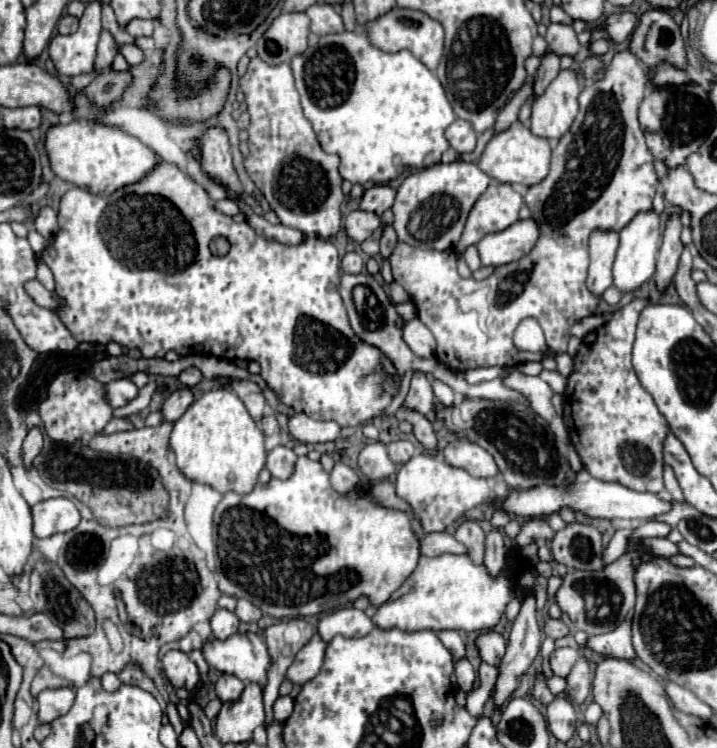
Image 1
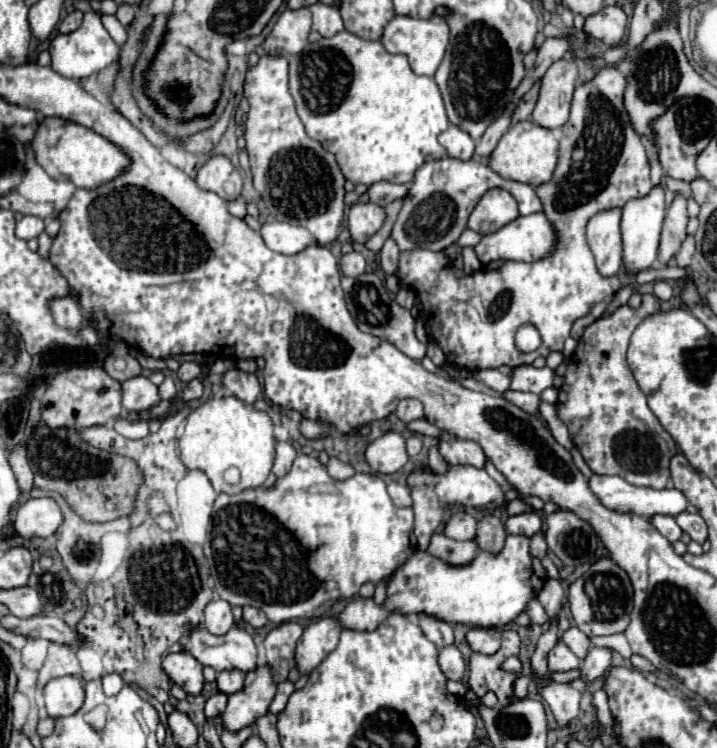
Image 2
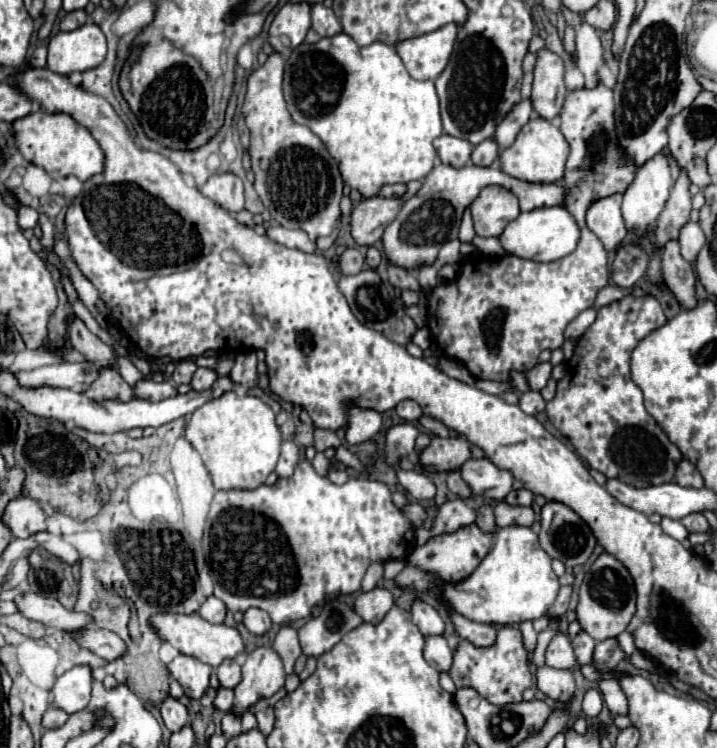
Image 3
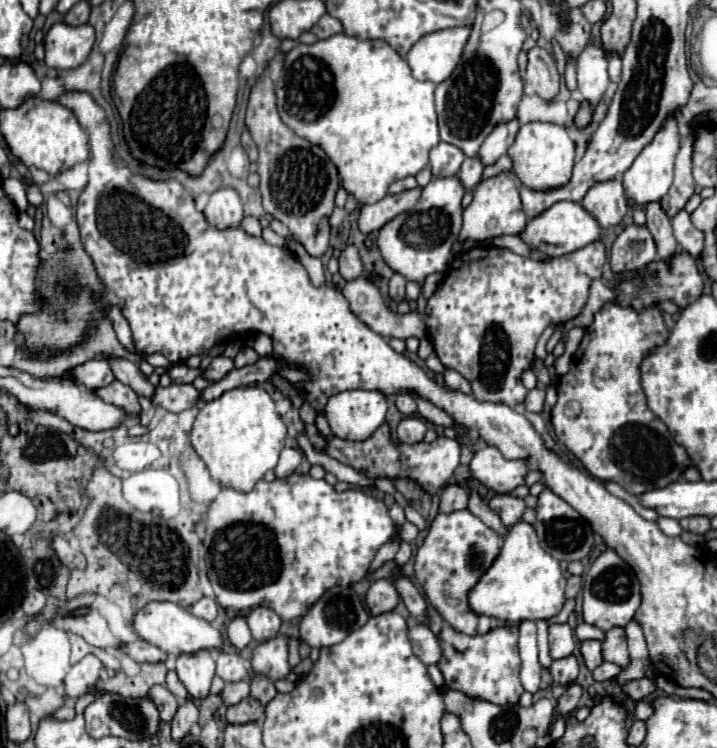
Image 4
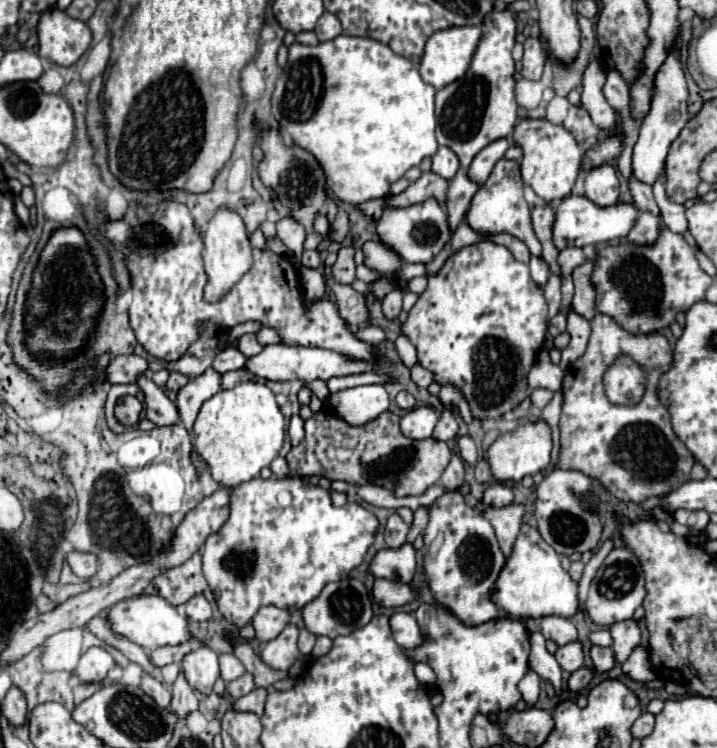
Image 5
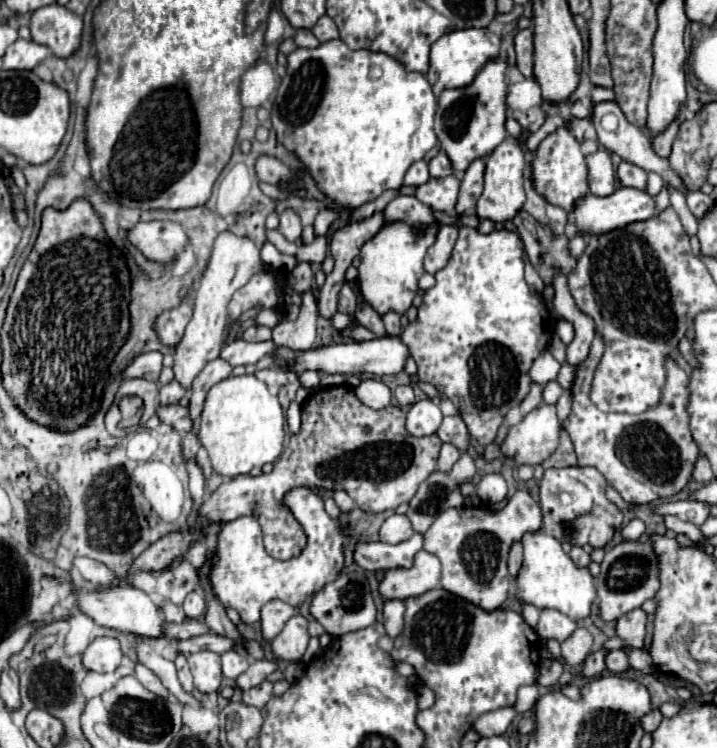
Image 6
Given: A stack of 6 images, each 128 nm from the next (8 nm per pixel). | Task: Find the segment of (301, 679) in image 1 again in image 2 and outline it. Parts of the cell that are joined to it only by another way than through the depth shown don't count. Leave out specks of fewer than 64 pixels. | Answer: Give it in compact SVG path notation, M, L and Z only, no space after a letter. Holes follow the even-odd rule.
M322 618L310 624L298 640L296 664L302 674L310 674L338 644L342 624L338 618Z

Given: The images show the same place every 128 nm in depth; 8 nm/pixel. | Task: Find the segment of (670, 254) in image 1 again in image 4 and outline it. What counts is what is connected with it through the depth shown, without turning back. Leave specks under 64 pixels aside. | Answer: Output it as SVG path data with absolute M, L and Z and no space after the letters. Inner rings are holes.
M688 134L682 140L680 150L676 154L676 162L674 162L674 182L672 182L672 188L660 200L662 210L670 218L676 216L678 210L682 210L686 206L686 202L690 200L690 196L694 194L694 178L692 178L692 140L694 138L696 136Z

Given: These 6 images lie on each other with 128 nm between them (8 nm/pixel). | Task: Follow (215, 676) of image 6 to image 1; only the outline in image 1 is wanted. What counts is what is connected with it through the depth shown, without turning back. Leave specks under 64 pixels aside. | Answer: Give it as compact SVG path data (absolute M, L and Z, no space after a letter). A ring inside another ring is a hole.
M176 650L168 652L162 658L162 670L174 688L186 688L188 692L192 692L200 682L196 664L184 652L176 652Z

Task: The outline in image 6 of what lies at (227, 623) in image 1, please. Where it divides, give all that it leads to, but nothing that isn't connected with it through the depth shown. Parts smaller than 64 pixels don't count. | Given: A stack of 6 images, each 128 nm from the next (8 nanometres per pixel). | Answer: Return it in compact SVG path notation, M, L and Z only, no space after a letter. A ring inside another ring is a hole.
M200 588L192 590L192 592L186 596L186 600L184 600L182 608L184 608L184 612L186 612L186 616L188 616L188 618L200 618L200 616L204 614L204 610L206 610L202 590L200 590Z

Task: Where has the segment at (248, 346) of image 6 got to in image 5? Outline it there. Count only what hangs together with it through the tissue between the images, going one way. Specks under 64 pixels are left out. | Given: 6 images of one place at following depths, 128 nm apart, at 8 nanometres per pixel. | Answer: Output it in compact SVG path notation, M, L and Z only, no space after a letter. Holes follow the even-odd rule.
M228 346L228 348L224 348L224 350L220 350L218 354L216 354L216 358L214 358L214 362L212 362L212 368L216 368L220 374L224 374L224 372L228 372L228 370L238 370L238 368L242 368L244 364L246 364L246 356L238 350L238 348L234 348L234 346Z

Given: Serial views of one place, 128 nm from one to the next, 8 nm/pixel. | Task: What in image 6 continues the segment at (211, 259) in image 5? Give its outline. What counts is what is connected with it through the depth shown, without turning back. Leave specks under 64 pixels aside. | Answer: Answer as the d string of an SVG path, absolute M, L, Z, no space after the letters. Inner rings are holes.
M222 232L216 242L214 242L214 250L212 250L212 258L210 264L204 272L204 278L200 280L200 288L194 294L194 314L192 320L186 326L186 332L182 336L182 340L176 346L176 364L174 364L174 374L176 380L182 384L184 390L192 388L192 380L200 374L200 370L212 362L214 358L218 358L220 348L222 348L222 336L224 336L224 328L228 324L228 302L232 298L232 294L242 288L254 274L262 272L266 268L266 264L260 258L260 250L256 248L256 244L248 238L240 238L232 232Z

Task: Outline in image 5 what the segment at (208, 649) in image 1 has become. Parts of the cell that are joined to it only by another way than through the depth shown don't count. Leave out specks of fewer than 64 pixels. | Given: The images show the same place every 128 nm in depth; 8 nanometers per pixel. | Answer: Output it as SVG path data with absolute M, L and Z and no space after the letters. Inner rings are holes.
M136 596L132 600L122 600L120 604L114 604L108 608L106 614L110 626L114 632L126 636L128 640L140 644L146 650L158 648L158 646L176 646L188 640L188 628L186 628L186 618L182 618L172 604L168 604L160 596Z

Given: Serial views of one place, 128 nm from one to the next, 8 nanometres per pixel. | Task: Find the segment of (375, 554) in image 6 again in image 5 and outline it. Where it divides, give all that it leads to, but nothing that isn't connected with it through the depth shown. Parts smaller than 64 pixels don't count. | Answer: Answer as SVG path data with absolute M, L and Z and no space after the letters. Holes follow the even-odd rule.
M402 544L400 548L384 548L372 558L368 570L374 574L374 578L410 582L416 572L416 550L412 544Z

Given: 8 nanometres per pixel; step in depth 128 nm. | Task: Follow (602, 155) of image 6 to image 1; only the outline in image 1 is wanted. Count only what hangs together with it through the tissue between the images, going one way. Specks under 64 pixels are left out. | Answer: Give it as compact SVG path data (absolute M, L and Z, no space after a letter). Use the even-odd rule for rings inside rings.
M594 230L590 234L590 268L588 268L588 288L592 294L602 296L606 288L612 286L612 264L618 250L618 232Z

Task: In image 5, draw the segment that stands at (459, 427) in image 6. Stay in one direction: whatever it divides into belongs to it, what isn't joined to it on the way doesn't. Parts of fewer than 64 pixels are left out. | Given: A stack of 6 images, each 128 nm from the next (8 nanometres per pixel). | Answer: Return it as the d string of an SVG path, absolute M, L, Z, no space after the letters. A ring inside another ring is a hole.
M448 385L448 386L443 386L441 388L441 390L438 394L438 397L442 403L450 404L451 399L456 398L456 397L464 397L464 395L455 386ZM445 408L442 410L432 436L436 440L444 440L444 442L458 438L458 422L456 422L456 418L454 418L452 412L448 409Z

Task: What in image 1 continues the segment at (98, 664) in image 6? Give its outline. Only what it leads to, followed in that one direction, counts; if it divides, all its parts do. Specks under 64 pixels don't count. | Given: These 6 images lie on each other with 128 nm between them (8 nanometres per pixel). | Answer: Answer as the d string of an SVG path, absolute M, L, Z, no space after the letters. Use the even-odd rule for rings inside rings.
M70 686L48 688L38 694L38 718L42 724L50 724L52 720L64 716L74 704L76 692Z

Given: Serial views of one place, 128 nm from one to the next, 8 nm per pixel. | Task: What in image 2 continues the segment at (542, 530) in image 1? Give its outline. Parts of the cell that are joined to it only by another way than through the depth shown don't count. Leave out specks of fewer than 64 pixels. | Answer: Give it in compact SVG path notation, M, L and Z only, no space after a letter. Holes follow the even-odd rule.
M536 512L508 516L508 520L506 520L506 532L508 532L508 534L532 536L532 534L536 534L536 532L540 532L540 530L542 530L542 520L538 518Z

